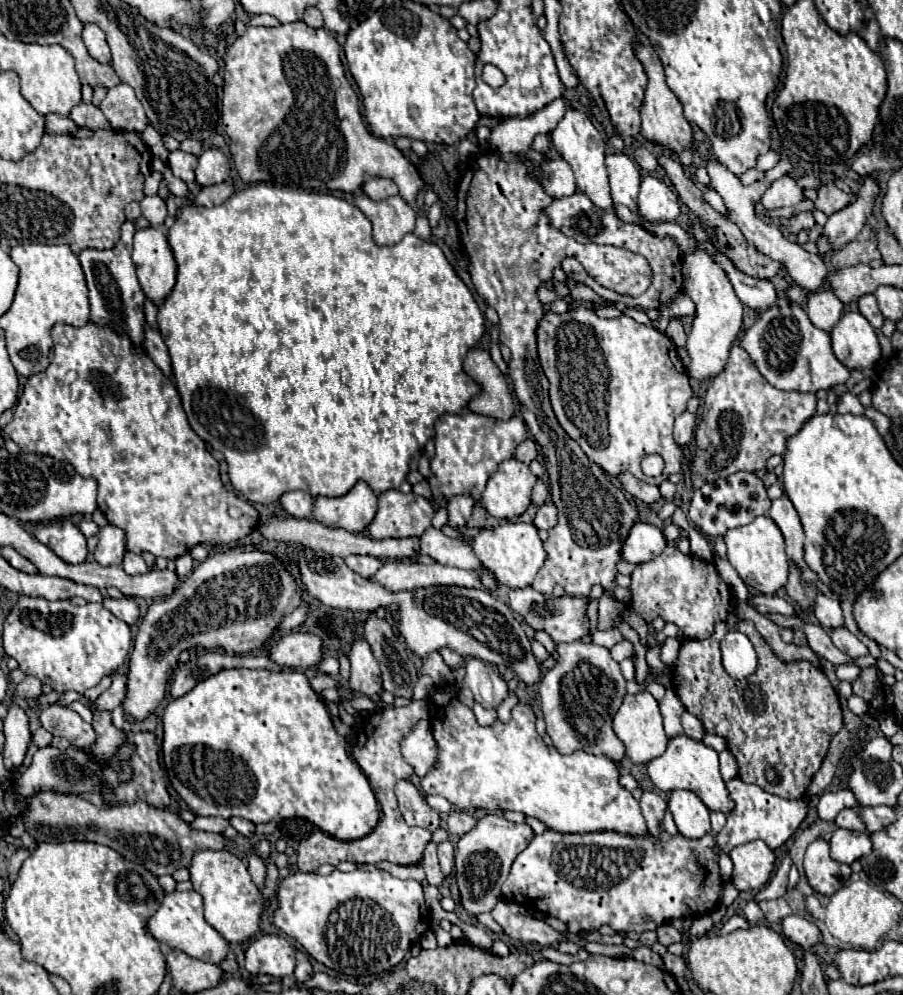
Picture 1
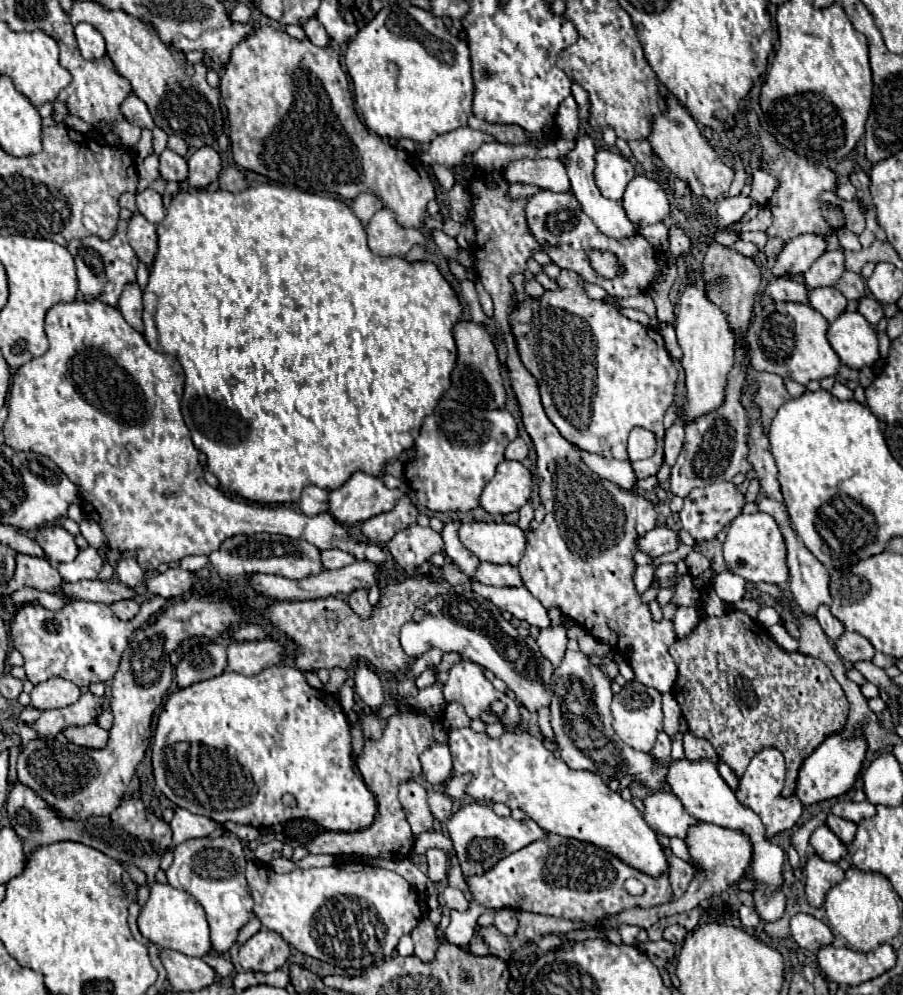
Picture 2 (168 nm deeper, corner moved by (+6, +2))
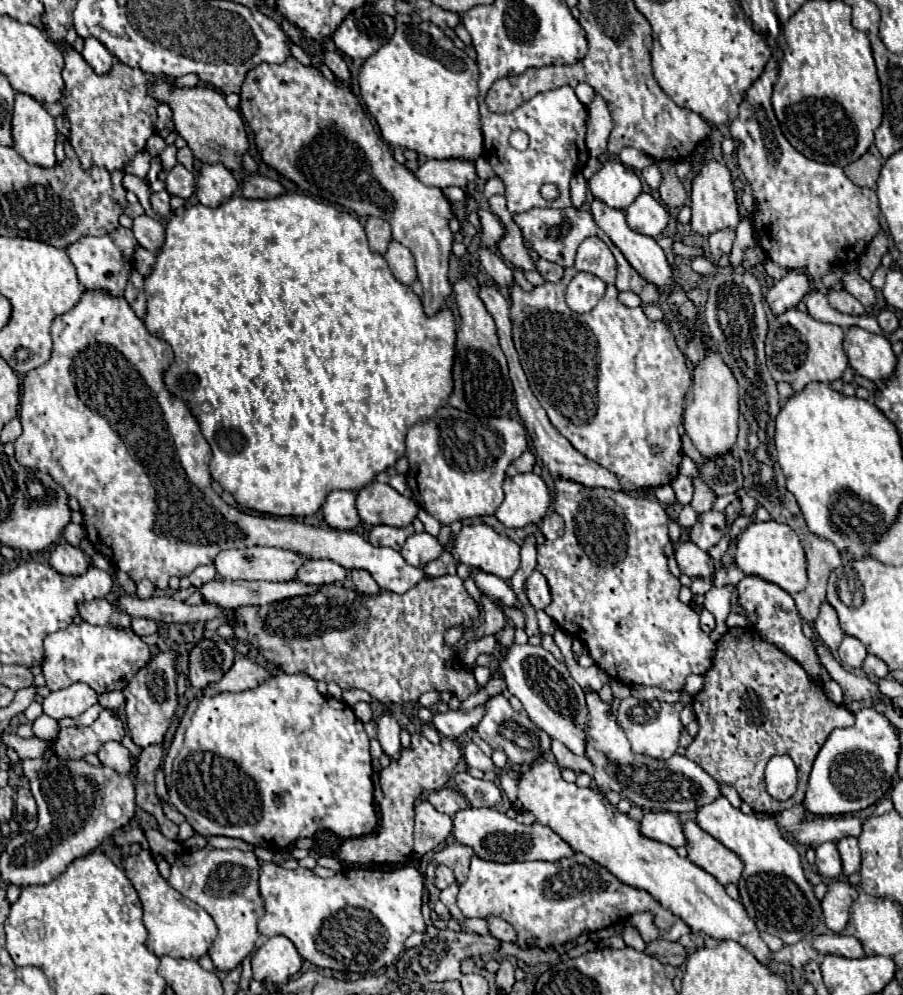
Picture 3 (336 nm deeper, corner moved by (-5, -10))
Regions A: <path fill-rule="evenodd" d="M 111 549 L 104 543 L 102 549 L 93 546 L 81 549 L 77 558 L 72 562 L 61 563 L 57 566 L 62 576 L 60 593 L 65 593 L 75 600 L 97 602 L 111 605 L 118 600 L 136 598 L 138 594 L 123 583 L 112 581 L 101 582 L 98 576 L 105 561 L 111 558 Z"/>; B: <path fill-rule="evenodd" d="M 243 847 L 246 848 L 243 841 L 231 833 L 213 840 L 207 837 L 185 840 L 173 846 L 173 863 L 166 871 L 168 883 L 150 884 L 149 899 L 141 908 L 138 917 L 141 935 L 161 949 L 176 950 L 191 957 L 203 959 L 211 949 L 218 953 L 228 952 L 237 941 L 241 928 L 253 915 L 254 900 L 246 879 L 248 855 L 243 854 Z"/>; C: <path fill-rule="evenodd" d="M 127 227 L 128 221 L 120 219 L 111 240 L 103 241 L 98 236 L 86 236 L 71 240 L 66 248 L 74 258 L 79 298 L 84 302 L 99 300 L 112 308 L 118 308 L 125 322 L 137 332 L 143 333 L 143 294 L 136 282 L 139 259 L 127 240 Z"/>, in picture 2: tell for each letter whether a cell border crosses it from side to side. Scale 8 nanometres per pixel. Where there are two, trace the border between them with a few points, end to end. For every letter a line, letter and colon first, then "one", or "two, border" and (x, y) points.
A: two, border (97, 579), (83, 578), (74, 582), (63, 580)
B: two, border (168, 883), (178, 889), (184, 889), (204, 909), (212, 948)
C: two, border (135, 281), (131, 282), (120, 294), (117, 302), (118, 307)

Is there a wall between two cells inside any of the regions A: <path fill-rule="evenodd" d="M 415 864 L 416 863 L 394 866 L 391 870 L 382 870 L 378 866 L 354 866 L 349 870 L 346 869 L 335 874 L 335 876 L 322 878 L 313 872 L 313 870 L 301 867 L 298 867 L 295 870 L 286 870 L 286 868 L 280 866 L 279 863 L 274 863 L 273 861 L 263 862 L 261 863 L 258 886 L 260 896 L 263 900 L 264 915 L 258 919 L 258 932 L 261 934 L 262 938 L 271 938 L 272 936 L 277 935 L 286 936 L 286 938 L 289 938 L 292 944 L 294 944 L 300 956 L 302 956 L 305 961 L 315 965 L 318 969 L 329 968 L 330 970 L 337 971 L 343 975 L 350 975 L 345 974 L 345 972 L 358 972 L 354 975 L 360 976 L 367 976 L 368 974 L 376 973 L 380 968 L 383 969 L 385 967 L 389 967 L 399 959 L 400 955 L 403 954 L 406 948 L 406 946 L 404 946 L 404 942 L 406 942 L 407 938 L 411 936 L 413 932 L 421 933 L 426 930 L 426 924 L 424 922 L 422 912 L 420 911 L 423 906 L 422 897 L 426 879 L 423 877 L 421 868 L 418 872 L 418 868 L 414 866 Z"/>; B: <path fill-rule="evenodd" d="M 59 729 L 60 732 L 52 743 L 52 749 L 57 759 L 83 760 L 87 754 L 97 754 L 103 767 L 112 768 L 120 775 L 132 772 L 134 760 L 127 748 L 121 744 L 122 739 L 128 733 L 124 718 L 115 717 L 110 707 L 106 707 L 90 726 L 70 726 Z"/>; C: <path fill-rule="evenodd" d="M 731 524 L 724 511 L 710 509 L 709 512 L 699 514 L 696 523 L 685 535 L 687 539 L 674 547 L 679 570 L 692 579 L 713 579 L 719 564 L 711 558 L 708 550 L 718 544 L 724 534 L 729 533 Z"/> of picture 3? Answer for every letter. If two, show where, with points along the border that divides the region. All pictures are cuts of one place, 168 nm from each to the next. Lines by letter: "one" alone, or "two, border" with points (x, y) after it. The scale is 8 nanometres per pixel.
A: one
B: two, border (120, 742), (110, 740), (97, 753)
C: two, border (687, 539), (697, 546), (707, 551)

